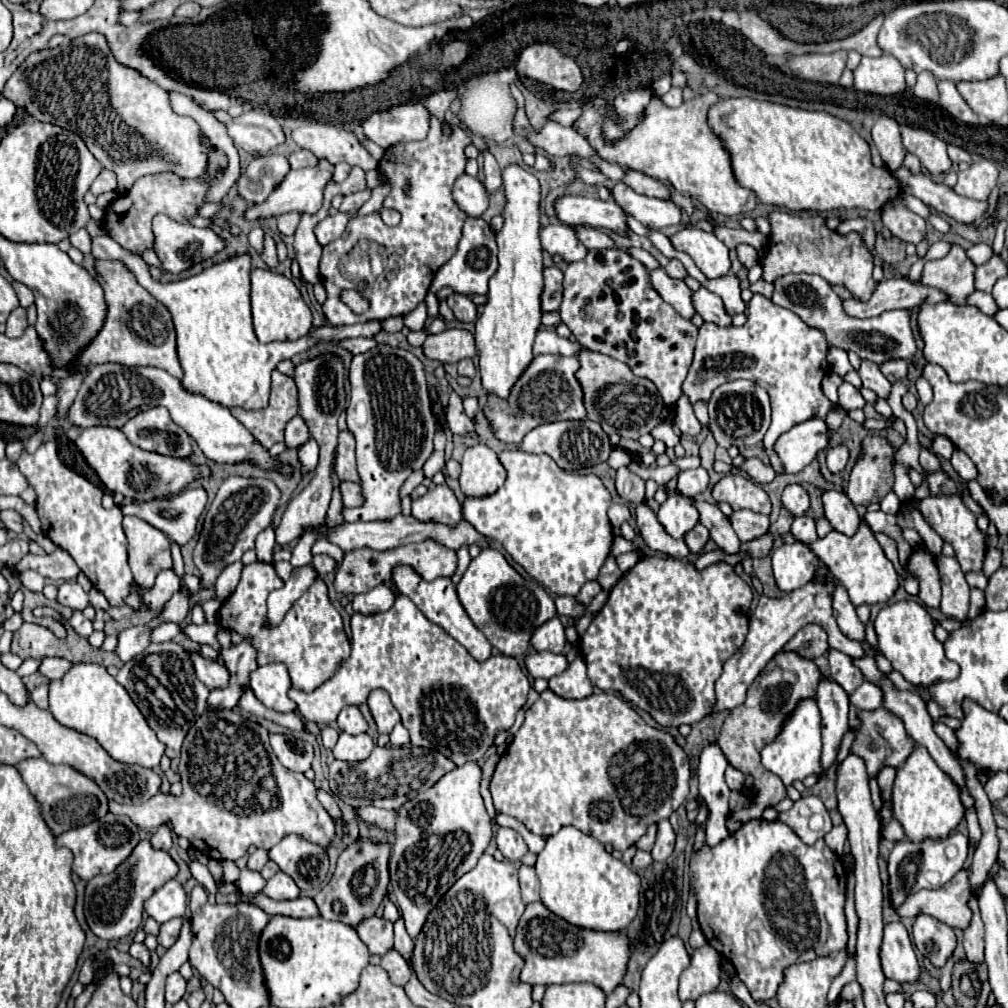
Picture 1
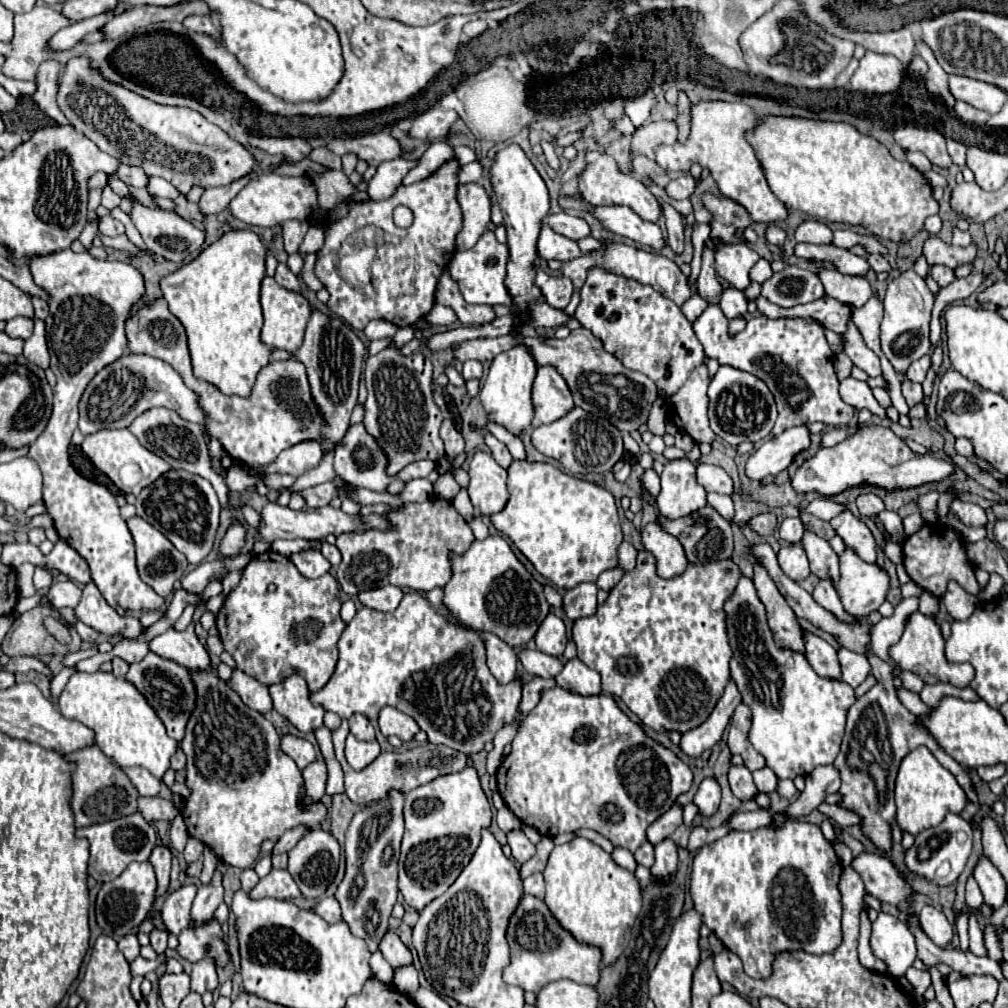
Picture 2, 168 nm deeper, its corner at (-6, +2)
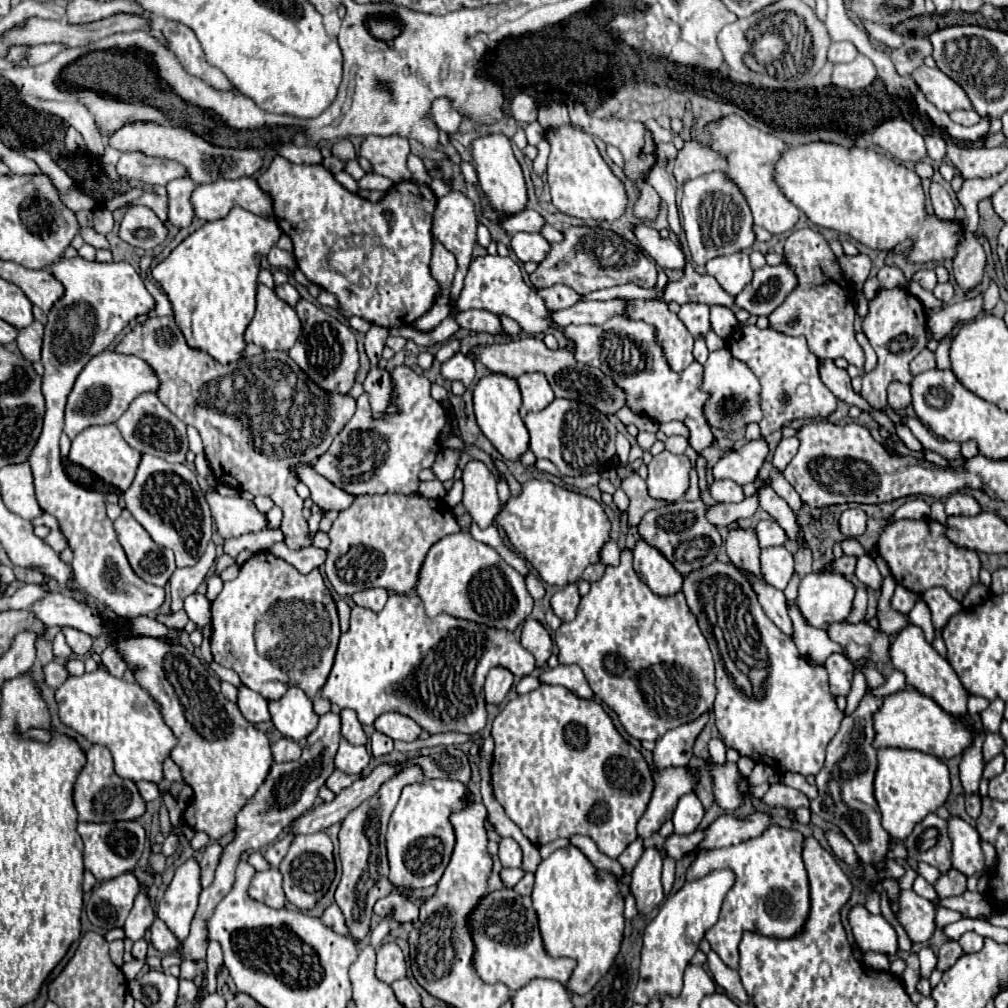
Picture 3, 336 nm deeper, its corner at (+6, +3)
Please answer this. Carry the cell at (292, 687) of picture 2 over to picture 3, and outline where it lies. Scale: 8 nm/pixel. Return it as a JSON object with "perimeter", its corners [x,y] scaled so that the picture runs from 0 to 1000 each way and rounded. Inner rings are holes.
{"perimeter":[[[289,681],[277,694],[269,694],[267,706],[273,722],[293,736],[305,732],[316,714],[316,710],[311,706],[309,692],[295,681]]]}

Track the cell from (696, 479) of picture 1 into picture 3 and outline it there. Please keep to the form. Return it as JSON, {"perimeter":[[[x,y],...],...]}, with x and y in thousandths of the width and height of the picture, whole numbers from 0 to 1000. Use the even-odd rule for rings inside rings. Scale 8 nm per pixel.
{"perimeter":[[[707,476],[703,482],[703,488],[711,498],[721,498],[721,500],[735,498],[739,494],[735,482],[729,480],[727,476]]]}

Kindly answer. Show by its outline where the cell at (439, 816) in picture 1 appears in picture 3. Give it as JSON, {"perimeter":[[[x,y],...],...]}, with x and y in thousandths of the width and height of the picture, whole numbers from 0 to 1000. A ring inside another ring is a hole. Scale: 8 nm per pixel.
{"perimeter":[[[420,774],[418,778],[406,778],[400,782],[398,792],[388,808],[386,823],[384,823],[384,847],[386,847],[386,859],[388,859],[386,873],[390,877],[402,879],[406,883],[418,883],[418,881],[432,879],[438,873],[447,853],[449,837],[451,837],[451,825],[449,825],[445,810],[461,802],[461,798],[463,798],[463,780],[457,778],[455,774]]]}

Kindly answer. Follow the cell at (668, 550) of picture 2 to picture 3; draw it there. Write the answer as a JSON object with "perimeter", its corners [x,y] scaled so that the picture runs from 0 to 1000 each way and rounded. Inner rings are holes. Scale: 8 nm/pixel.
{"perimeter":[[[634,534],[628,550],[630,567],[650,589],[666,591],[676,585],[678,571],[668,563],[668,560],[664,560],[664,556],[660,556],[660,552],[656,552],[656,548],[652,548],[652,544],[644,544],[644,540]]]}

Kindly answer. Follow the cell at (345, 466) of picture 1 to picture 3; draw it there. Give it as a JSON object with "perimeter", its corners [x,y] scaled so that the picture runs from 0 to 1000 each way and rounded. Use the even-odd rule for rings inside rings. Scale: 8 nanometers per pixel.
{"perimeter":[[[394,363],[388,367],[388,373],[392,379],[392,401],[384,405],[384,413],[378,417],[368,415],[364,391],[358,391],[350,415],[332,433],[326,446],[311,460],[318,472],[350,492],[384,488],[414,490],[416,466],[428,464],[438,444],[434,435],[441,423],[441,409],[426,391],[428,379],[404,363]],[[394,405],[396,409],[392,409]]]}

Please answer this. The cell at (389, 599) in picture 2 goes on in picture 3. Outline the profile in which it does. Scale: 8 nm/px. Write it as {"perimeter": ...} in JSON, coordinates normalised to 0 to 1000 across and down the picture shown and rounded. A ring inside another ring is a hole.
{"perimeter":[[[368,583],[368,585],[360,585],[360,587],[354,587],[350,589],[350,597],[354,601],[360,601],[360,603],[366,603],[370,607],[376,607],[380,605],[382,597],[384,597],[384,585],[382,583]]]}

